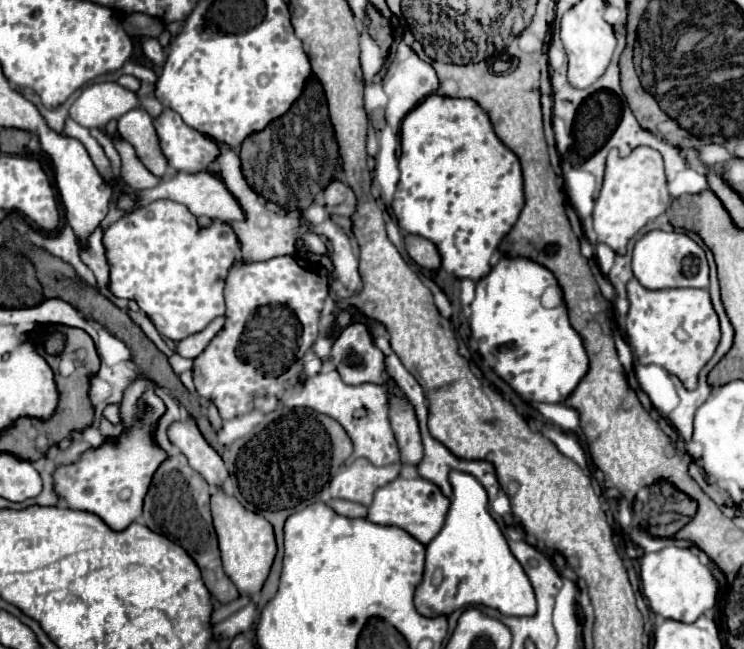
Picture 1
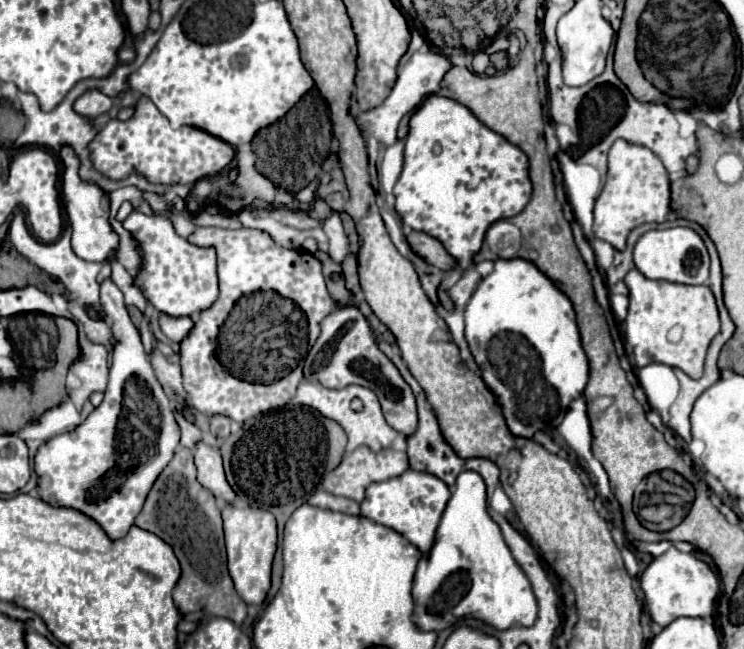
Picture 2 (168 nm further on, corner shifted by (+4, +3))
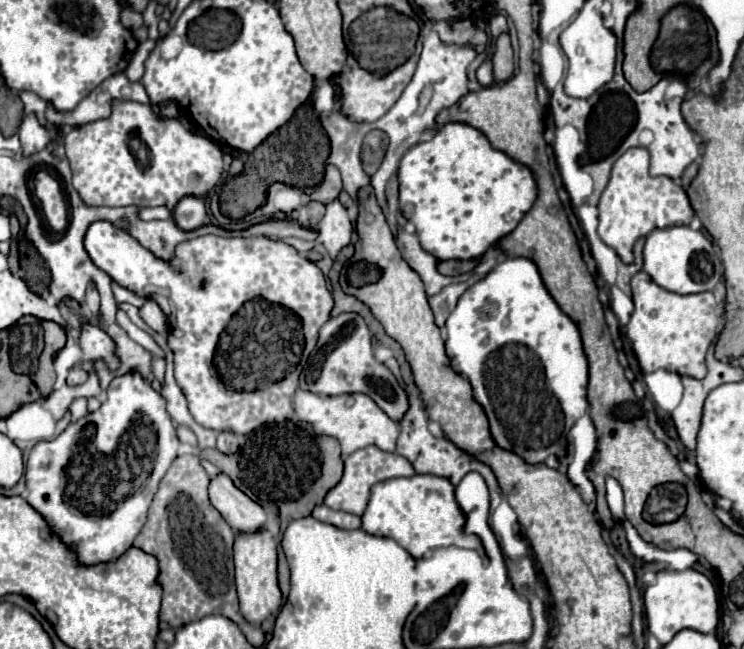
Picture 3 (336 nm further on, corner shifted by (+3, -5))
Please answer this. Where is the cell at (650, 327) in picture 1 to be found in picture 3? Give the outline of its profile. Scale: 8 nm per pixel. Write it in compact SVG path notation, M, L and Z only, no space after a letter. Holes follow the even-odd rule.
M638 272L632 278L632 298L634 312L626 326L626 334L632 340L636 358L642 372L668 370L680 376L704 378L706 364L704 356L716 338L718 316L716 298L712 292L700 294L676 294L660 288L646 272Z

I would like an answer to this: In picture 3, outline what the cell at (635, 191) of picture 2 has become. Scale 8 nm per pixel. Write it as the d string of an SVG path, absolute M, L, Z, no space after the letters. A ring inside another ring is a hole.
M630 148L622 154L614 168L606 190L598 202L600 224L598 236L616 250L624 264L634 260L632 246L638 238L650 234L654 228L666 226L684 226L694 218L694 210L690 206L688 194L682 186L674 184L668 176L650 176L648 174L648 150L646 148Z

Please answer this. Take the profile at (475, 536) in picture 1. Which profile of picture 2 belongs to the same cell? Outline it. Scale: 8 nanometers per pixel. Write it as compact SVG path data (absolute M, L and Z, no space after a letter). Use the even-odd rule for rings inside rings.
M461 472L455 492L441 516L435 542L419 560L413 582L415 622L421 630L441 632L463 616L479 616L483 622L505 630L513 624L533 626L537 600L531 584L515 562L499 526L487 514L485 482L477 472Z

